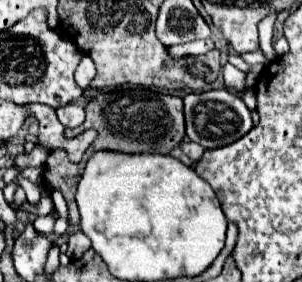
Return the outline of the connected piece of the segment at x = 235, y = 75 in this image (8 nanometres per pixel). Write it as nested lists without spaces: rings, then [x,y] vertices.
[[[225,64],[223,66],[223,78],[225,78],[225,86],[235,90],[237,96],[243,96],[241,92],[245,92],[249,86],[245,84],[245,72],[237,70],[233,64]]]

